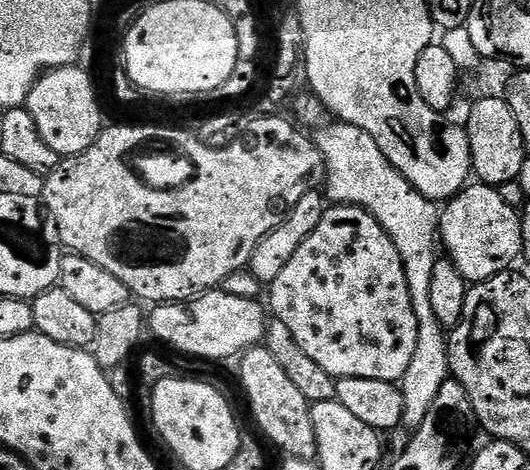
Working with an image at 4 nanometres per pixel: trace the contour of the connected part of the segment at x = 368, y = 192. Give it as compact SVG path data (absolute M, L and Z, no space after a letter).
M332 122L321 127L314 139L324 159L326 173L326 196L333 205L353 204L356 208L365 208L370 215L390 234L390 242L402 258L406 270L406 286L410 286L410 298L414 302L414 318L418 318L418 343L410 358L410 367L402 381L404 393L403 423L415 426L422 422L430 402L434 402L442 382L450 379L450 358L448 357L448 338L446 329L434 318L434 309L430 307L430 277L438 259L438 237L440 234L440 213L437 201L428 200L378 150L378 142L343 122Z

